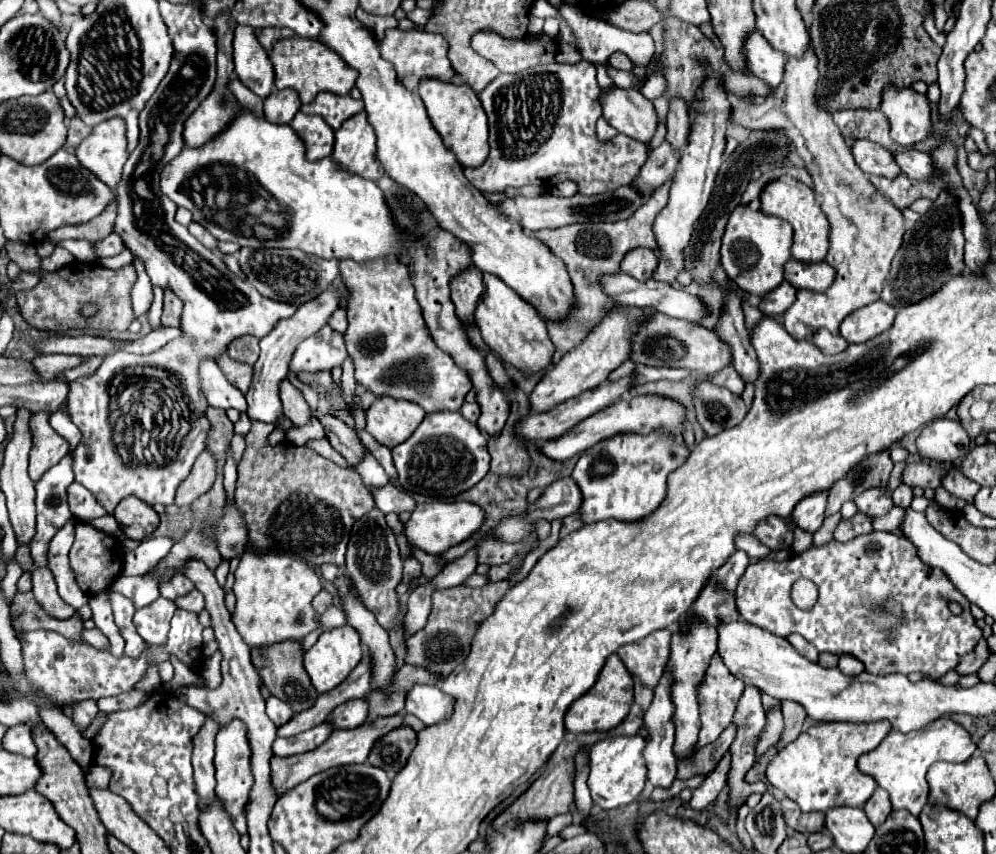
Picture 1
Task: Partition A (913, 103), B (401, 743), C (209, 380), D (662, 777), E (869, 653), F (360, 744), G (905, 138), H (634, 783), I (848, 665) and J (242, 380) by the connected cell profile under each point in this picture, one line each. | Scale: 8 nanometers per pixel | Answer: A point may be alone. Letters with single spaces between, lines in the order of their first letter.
A G
B
C
D
E
F
H
I
J

